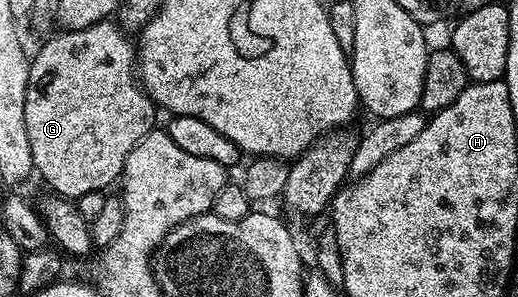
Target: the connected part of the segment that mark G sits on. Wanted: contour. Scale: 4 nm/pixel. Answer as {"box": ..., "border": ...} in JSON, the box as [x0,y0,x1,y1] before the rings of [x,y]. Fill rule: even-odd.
{"box":[25,19,158,198],"border":[[[111,19],[98,22],[94,26],[86,26],[82,30],[60,30],[57,36],[52,36],[31,57],[29,66],[29,82],[25,94],[25,124],[27,137],[30,140],[30,152],[33,154],[33,169],[35,175],[40,175],[52,187],[51,191],[61,198],[75,198],[91,192],[104,192],[115,185],[124,174],[126,158],[130,158],[130,150],[142,142],[149,132],[157,127],[156,115],[158,109],[152,99],[138,83],[138,69],[136,67],[136,44],[127,31],[119,23]]]}

